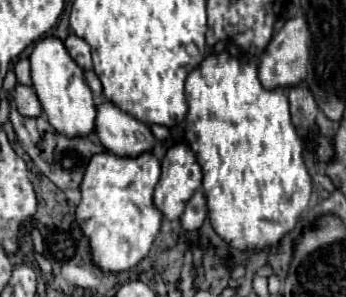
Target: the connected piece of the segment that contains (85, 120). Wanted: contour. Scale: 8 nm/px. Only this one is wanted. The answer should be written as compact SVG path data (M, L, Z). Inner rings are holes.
M44 37L38 41L30 53L30 73L32 73L32 87L40 99L40 105L50 121L50 125L68 135L90 135L94 131L96 119L96 103L92 91L84 79L84 71L74 63L68 55L64 41L58 37Z

